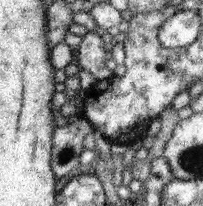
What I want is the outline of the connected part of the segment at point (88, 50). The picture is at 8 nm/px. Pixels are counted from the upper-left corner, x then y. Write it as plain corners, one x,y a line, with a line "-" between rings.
89,31
82,36
82,42
76,49
75,64
79,69
89,71
97,80
107,80
120,71
111,71
106,65
108,52
101,36

